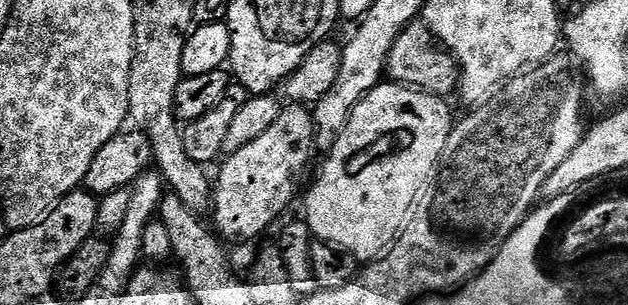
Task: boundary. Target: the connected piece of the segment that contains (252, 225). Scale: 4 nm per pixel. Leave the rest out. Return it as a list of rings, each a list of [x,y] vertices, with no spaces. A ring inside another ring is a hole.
[[[287,104],[280,111],[280,119],[276,119],[276,123],[272,123],[272,127],[268,127],[260,139],[248,143],[248,147],[240,147],[240,151],[229,154],[221,162],[222,170],[218,177],[216,173],[216,184],[212,189],[213,228],[227,242],[256,240],[289,207],[290,200],[298,189],[298,176],[305,171],[313,153],[316,153],[313,112],[305,105]]]

